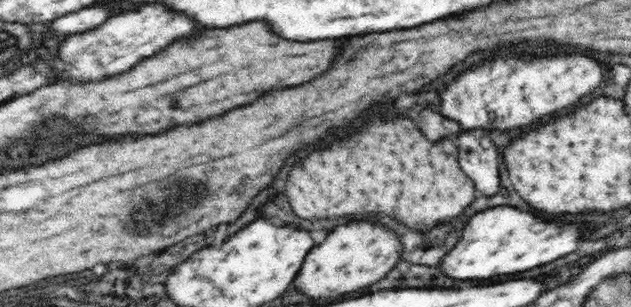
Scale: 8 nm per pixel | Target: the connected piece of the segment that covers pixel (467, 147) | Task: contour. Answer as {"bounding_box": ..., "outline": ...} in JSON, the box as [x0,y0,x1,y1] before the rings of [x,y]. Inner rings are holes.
{"bounding_box":[453,128,501,196],"outline":[[[485,128],[461,132],[453,142],[457,142],[459,164],[463,172],[475,182],[475,188],[483,196],[495,196],[501,188],[499,184],[499,150],[487,138],[491,134]]]}

